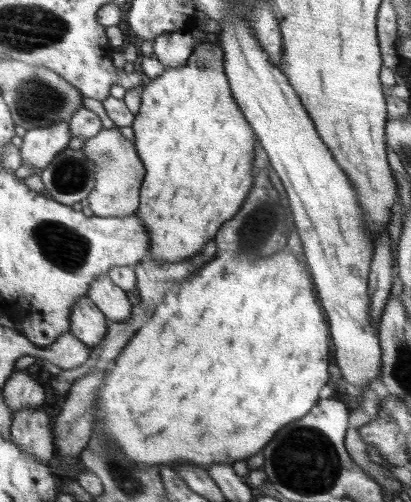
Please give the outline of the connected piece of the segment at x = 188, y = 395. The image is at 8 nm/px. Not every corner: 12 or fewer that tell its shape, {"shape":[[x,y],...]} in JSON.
{"shape":[[286,248],[217,253],[115,358],[138,464],[232,465],[316,406],[330,328]]}

